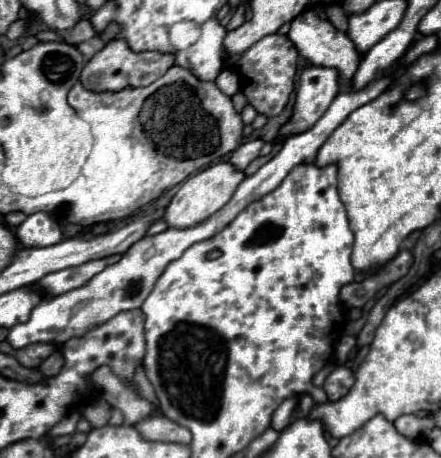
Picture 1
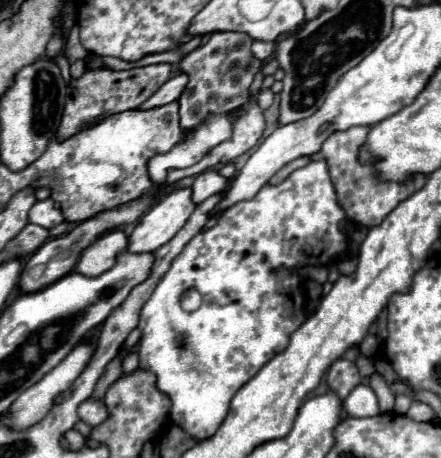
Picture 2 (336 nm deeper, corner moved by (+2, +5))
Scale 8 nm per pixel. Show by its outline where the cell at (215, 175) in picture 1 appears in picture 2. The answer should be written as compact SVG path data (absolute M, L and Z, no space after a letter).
M190 188L170 192L162 202L152 206L136 224L128 238L128 252L156 252L170 242L194 212Z

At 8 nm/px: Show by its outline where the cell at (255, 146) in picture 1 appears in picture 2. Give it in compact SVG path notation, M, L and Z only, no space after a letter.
M208 170L196 176L192 188L192 202L194 204L202 204L208 196L214 196L218 192L222 192L226 188L228 180L224 176L220 176L216 170Z

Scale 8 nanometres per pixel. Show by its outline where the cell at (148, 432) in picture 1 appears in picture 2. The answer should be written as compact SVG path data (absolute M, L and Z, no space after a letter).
M88 398L88 400L84 400L84 402L80 404L80 408L78 408L78 416L80 416L80 420L84 420L88 426L98 426L100 422L106 420L108 412L106 412L102 400Z

